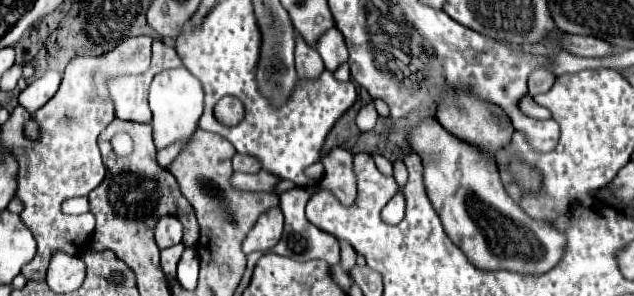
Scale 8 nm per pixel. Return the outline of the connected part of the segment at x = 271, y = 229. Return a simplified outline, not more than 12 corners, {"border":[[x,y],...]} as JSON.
{"border":[[281,209],[265,211],[243,251],[267,253],[283,231]]}

